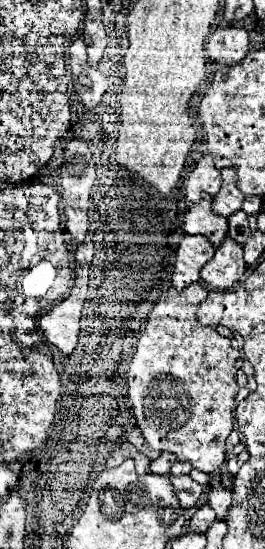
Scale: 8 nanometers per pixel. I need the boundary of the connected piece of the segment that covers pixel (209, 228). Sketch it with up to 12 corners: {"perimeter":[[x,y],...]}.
{"perimeter":[[212,197],[184,217],[188,235],[204,235],[218,247],[228,235],[228,219],[212,211]]}

